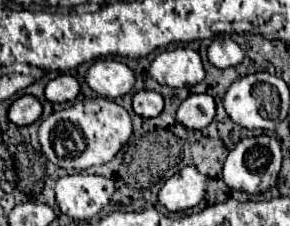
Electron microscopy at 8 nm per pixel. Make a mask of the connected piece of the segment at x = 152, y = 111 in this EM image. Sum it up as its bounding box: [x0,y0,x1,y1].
[133,91,163,117]

